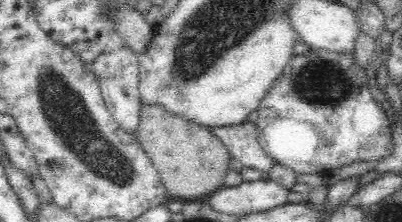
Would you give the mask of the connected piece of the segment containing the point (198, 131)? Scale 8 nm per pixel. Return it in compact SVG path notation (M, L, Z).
M142 102L135 135L172 199L191 200L210 195L223 187L231 156L225 145L208 128L181 118L160 104Z

